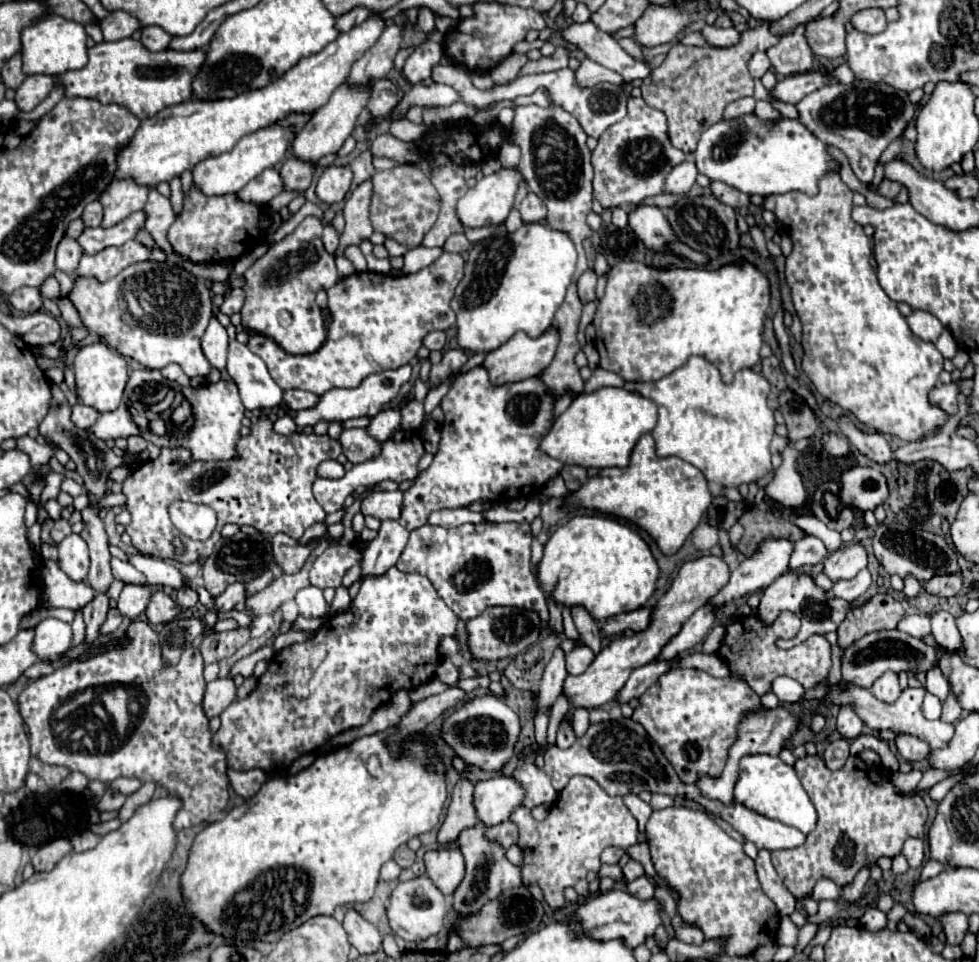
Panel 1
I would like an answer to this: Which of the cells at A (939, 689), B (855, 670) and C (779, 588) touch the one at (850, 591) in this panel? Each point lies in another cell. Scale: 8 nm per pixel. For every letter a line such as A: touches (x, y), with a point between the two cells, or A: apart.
A: apart
B: apart
C: touches (837, 597)

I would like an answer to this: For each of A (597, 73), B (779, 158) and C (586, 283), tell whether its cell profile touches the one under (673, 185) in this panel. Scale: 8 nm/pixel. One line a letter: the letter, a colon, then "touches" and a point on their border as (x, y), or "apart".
A: apart
B: touches (695, 164)
C: apart

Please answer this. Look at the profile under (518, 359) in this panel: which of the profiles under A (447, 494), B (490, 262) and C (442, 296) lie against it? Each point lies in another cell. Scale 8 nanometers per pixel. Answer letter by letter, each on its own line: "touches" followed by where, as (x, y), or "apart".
A: touches (504, 383)
B: touches (516, 334)
C: apart

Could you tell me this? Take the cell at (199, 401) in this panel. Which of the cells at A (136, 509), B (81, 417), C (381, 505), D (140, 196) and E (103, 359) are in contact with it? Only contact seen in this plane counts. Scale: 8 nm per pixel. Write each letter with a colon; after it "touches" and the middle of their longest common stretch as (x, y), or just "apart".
A: touches (201, 459)
B: touches (96, 421)
C: apart
D: apart
E: touches (122, 394)

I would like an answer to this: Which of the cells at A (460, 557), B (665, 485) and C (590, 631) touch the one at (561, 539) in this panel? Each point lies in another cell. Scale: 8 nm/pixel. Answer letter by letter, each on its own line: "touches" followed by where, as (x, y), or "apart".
A: touches (540, 586)
B: touches (618, 518)
C: touches (587, 610)

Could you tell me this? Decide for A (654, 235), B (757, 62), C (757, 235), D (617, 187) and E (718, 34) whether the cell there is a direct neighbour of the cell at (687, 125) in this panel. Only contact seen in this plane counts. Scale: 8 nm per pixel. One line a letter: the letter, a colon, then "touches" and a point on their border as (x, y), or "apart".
A: apart
B: touches (749, 59)
C: apart
D: touches (668, 123)
E: touches (728, 46)

